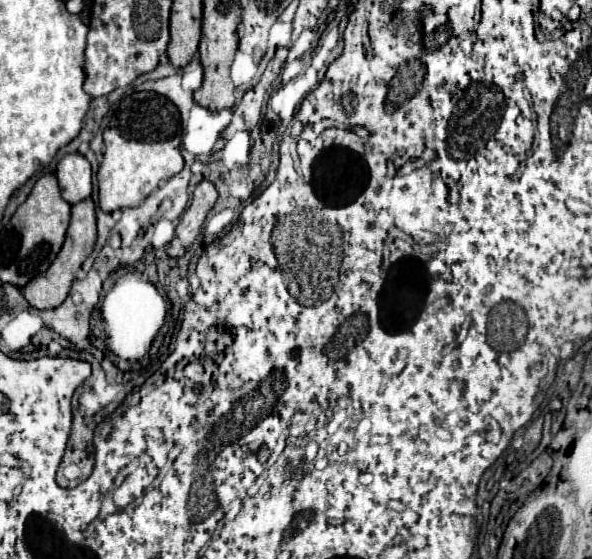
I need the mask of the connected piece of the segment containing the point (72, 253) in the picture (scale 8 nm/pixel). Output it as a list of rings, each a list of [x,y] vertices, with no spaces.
[[[87,198],[85,202],[73,204],[71,208],[71,224],[67,230],[67,238],[65,244],[61,248],[61,254],[57,254],[57,258],[53,260],[53,266],[49,266],[49,270],[45,274],[41,274],[41,278],[35,278],[33,282],[29,282],[29,286],[25,286],[21,292],[25,296],[25,300],[37,308],[37,310],[51,310],[57,308],[65,302],[71,282],[75,280],[77,270],[83,266],[83,262],[87,260],[87,256],[93,252],[97,242],[97,226],[95,226],[95,204],[91,198]]]

